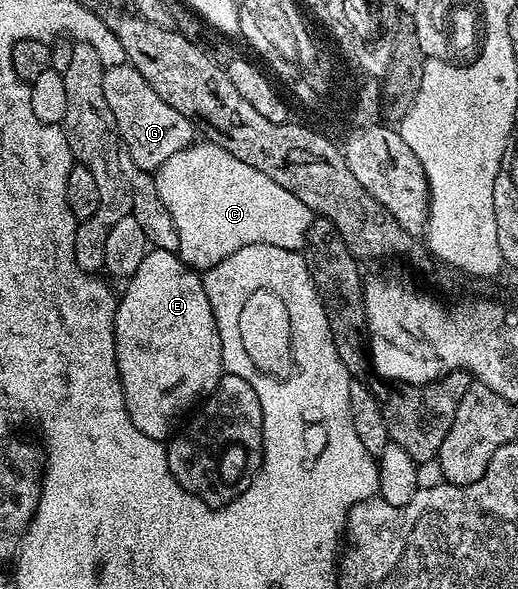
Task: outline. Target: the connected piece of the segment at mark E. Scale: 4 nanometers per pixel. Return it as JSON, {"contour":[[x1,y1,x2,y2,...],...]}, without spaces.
{"contour":[[150,249,143,264,139,264,124,286,125,291,120,291,117,300,113,335,125,407,139,432,165,440,170,437,169,429,176,424,177,417,188,406,196,407,199,400,208,398,219,384,223,373,219,328,207,300,202,275,177,257,174,251]]}

